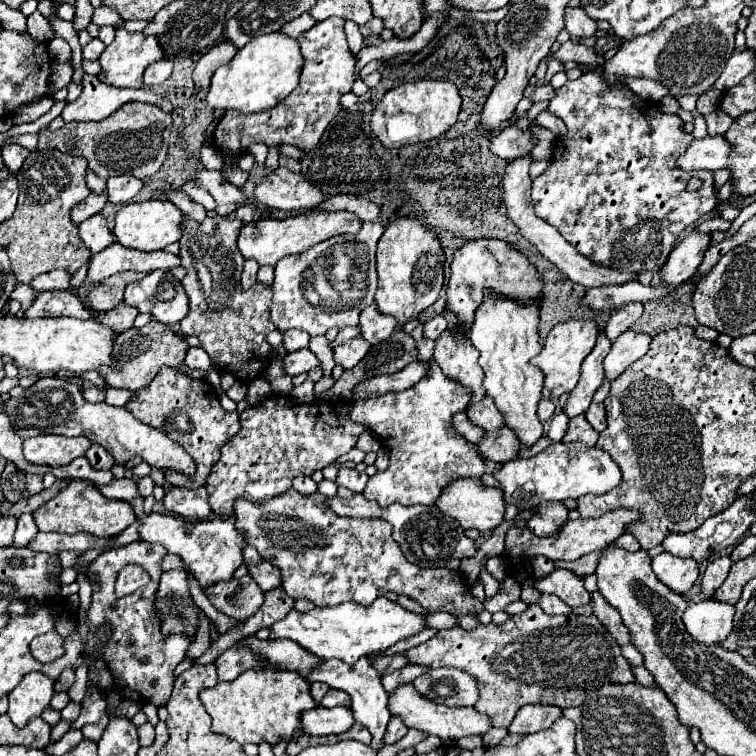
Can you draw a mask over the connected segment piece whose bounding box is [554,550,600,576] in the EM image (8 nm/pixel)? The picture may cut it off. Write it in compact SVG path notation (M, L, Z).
M600 550L592 552L592 554L586 554L574 562L564 562L564 560L556 560L554 566L556 568L566 568L566 570L572 570L576 576L588 576L596 570L596 562L600 558Z

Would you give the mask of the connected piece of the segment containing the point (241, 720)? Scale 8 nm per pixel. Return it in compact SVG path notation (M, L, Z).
M262 670L262 672L242 672L232 682L218 682L214 688L206 688L200 692L200 700L208 714L212 716L212 732L224 734L240 744L254 742L260 744L262 740L276 744L280 738L292 738L300 730L300 712L314 708L314 700L310 696L310 684L298 674L288 670Z

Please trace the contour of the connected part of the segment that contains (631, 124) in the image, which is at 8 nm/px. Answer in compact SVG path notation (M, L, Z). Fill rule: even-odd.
M586 72L582 74L578 80L568 80L562 88L556 90L556 96L552 98L548 110L552 114L558 114L568 132L556 142L556 150L554 150L554 156L552 156L552 162L550 166L546 168L546 172L538 178L534 178L532 182L532 202L534 202L534 210L536 210L536 216L546 220L548 224L552 224L570 244L574 244L574 248L588 256L588 260L596 260L596 264L604 264L606 268L612 268L612 270L620 270L620 272L632 272L634 276L644 272L644 270L650 270L650 272L658 272L662 268L662 264L666 262L668 254L672 252L674 248L674 242L678 238L678 234L690 226L692 222L696 222L698 218L702 218L704 214L708 214L714 206L716 206L716 196L714 196L714 172L684 172L682 168L676 168L676 160L688 150L688 146L694 142L694 136L688 134L684 130L684 122L680 116L674 116L674 114L666 114L660 110L660 102L654 102L654 100L642 100L640 96L636 96L626 84L606 84L598 74L594 72ZM692 176L698 176L704 180L704 186L696 192L686 192L686 182L692 178Z

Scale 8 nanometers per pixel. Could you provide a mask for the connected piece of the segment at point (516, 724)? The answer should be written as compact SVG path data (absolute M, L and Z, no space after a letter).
M546 704L524 706L508 726L508 732L520 732L520 734L540 732L550 728L550 724L558 716L562 716L562 708L556 708L556 706L546 706Z

